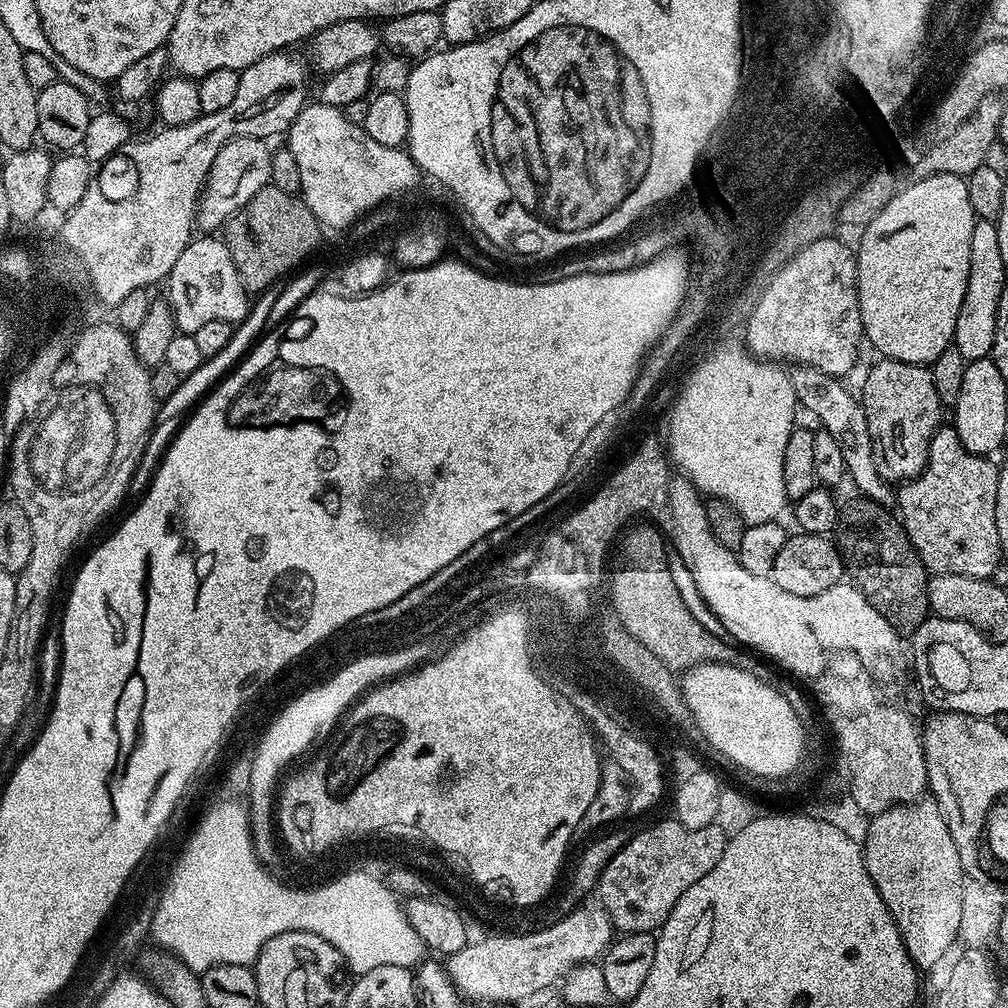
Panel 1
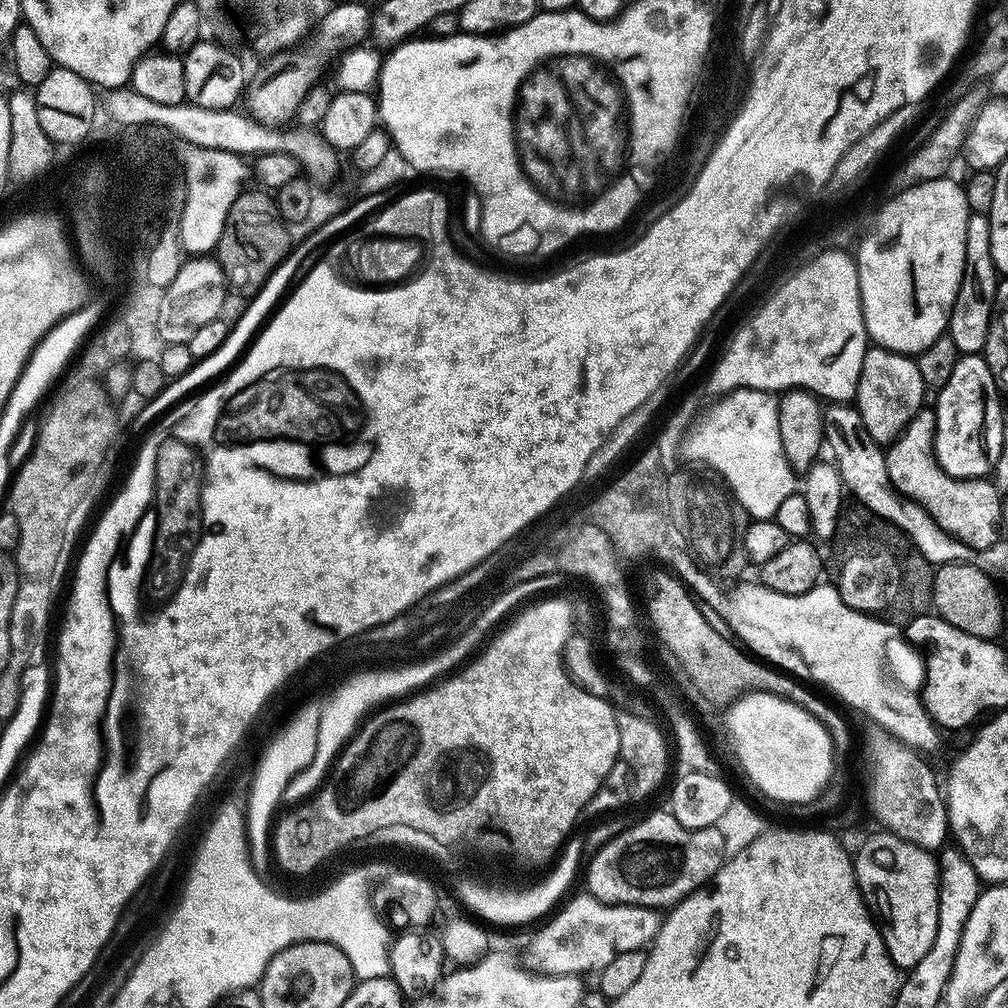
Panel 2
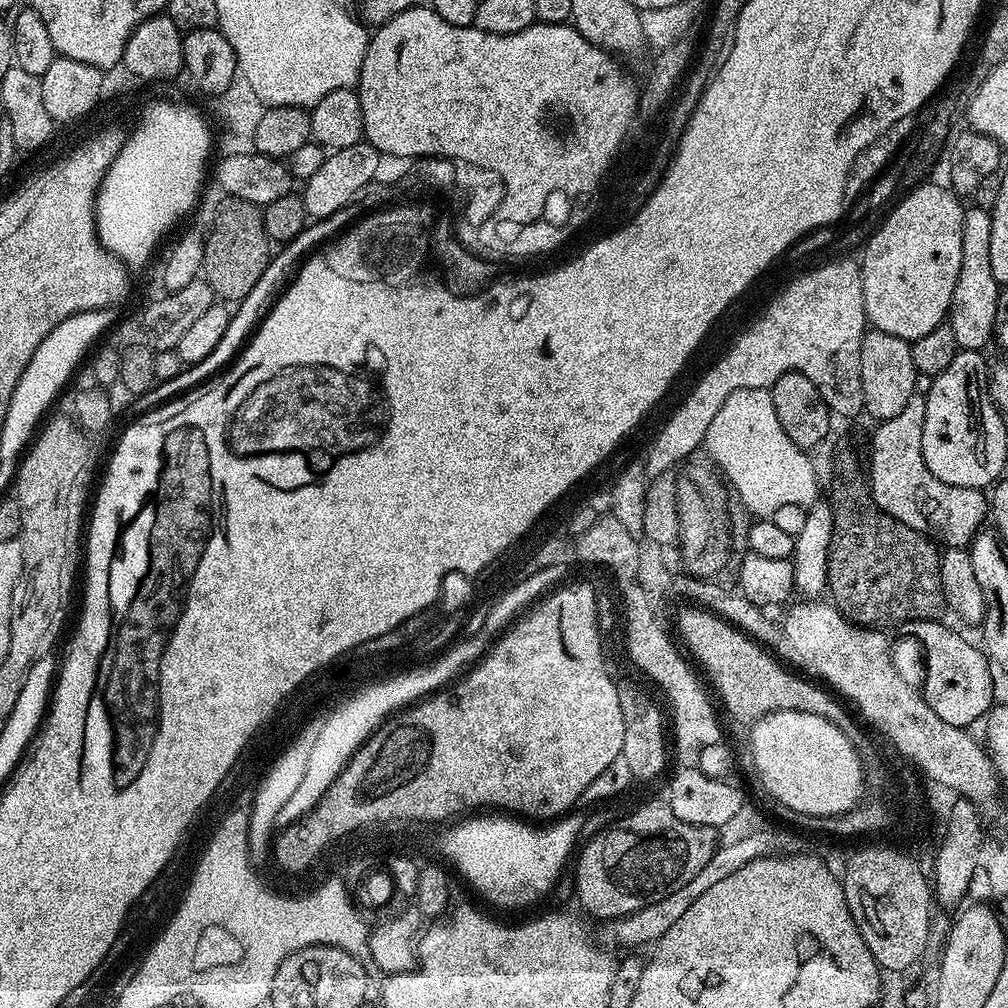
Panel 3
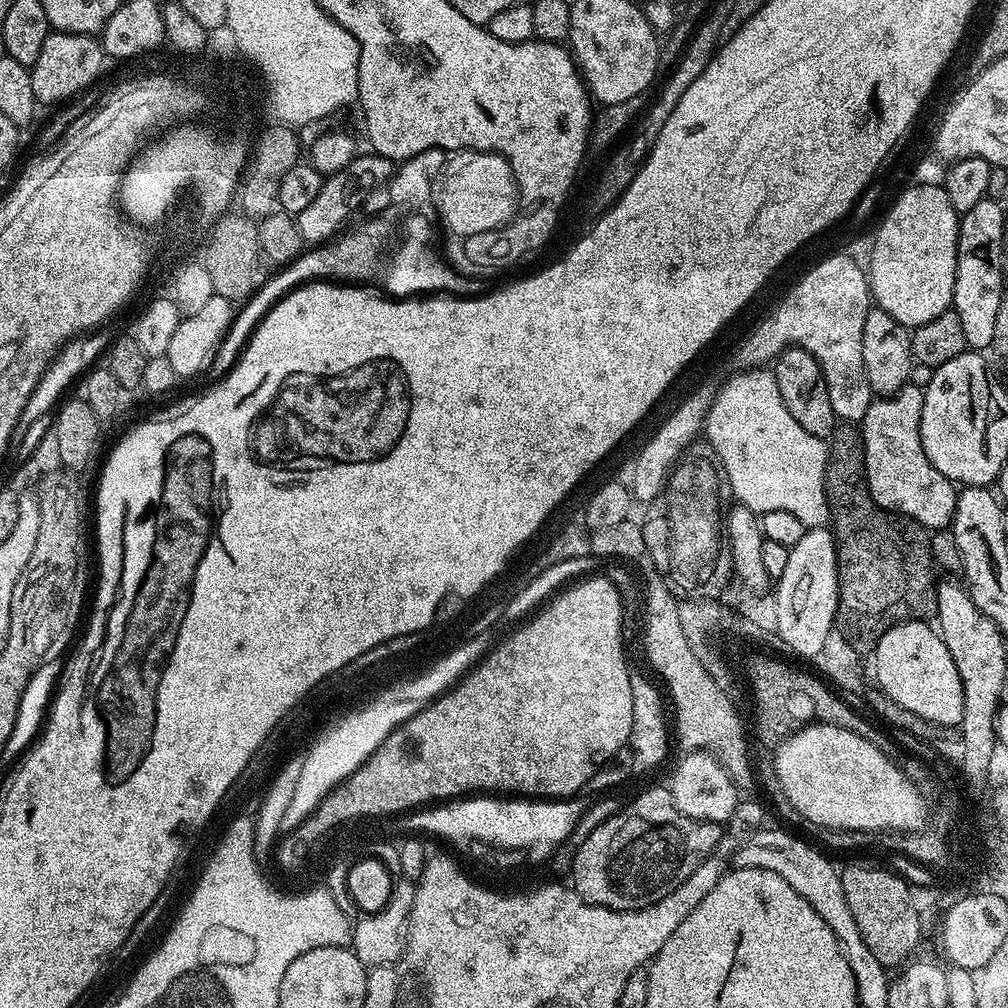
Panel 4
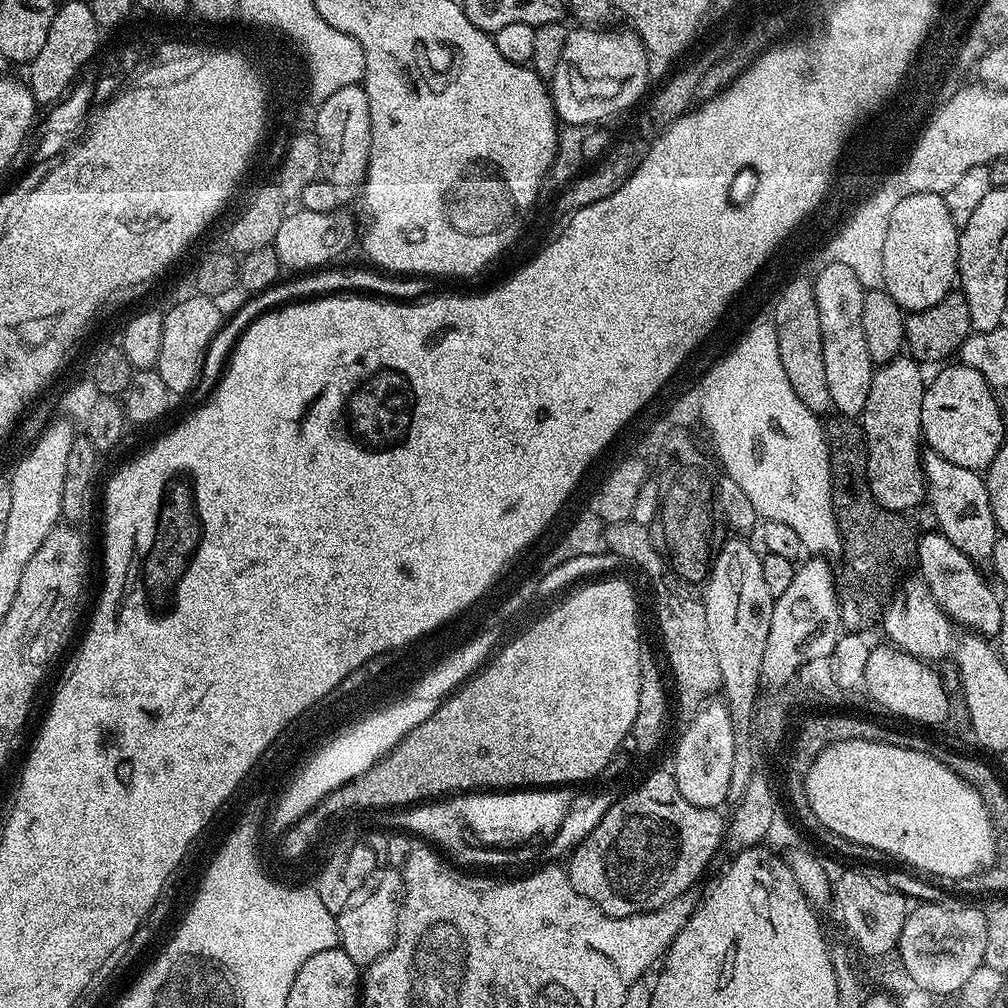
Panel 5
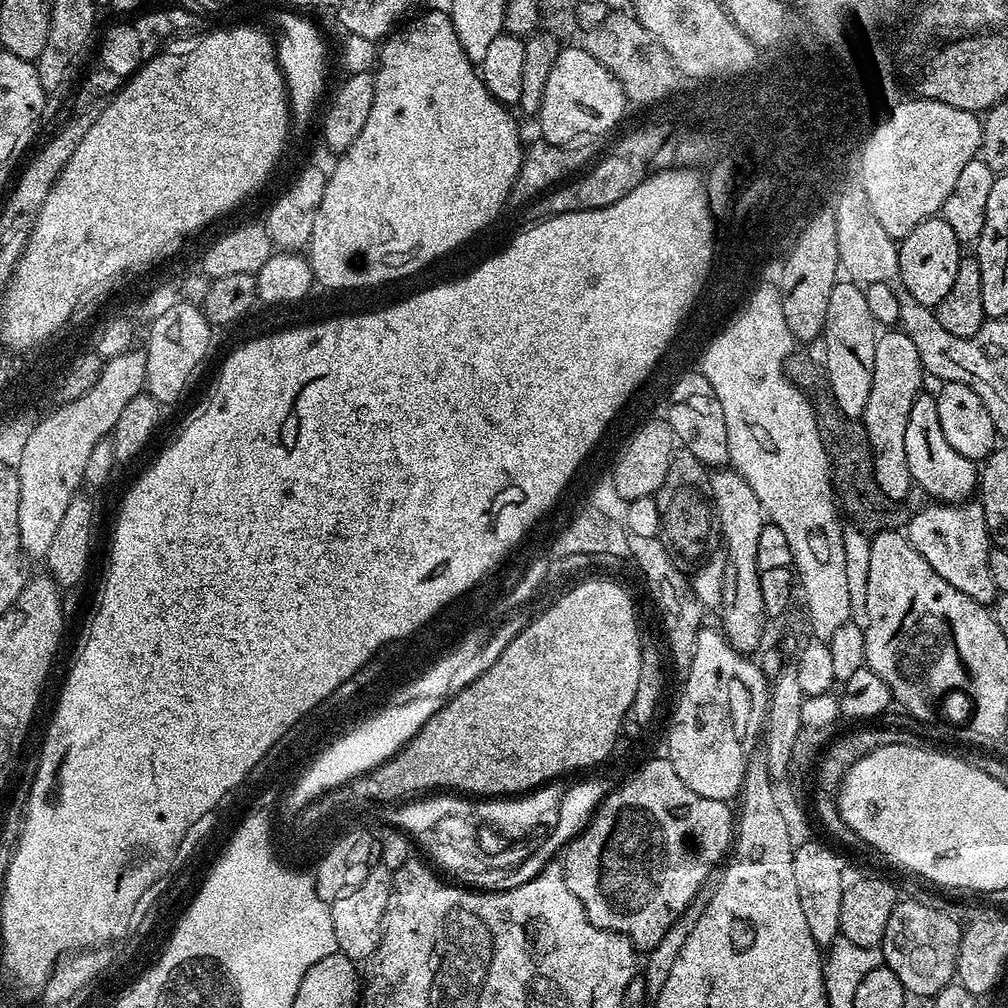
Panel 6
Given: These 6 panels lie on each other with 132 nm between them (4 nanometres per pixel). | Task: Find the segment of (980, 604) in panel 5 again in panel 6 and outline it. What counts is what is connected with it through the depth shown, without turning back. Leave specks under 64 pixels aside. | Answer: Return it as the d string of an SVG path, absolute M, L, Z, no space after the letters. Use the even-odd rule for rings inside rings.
M932 502L921 512L911 513L910 519L912 521L909 522L908 528L906 527L908 541L911 542L914 550L918 550L918 554L922 554L922 558L926 558L926 562L930 562L934 574L938 574L938 578L950 582L950 586L954 586L954 590L962 590L962 594L974 598L974 602L985 606L991 605L996 600L998 593L994 586L994 578L990 578L990 554L988 553L990 533L984 517L983 506L979 502L962 504Z

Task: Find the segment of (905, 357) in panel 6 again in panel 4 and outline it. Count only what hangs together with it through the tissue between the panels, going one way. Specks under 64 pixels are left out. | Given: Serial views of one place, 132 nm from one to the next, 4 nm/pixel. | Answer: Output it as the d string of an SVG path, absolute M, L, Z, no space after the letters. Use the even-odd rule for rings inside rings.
M916 382L903 384L892 396L873 399L863 420L859 421L860 437L864 440L868 493L872 500L890 512L909 516L923 528L947 529L954 518L957 485L946 479L926 458L920 441L924 388Z

